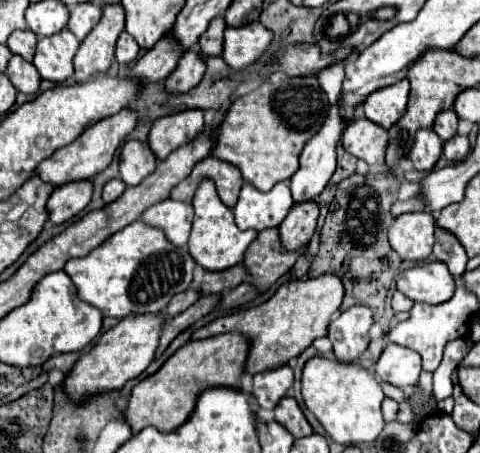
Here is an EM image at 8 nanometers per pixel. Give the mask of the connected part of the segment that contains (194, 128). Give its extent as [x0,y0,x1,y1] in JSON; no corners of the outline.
[147,110,203,160]

